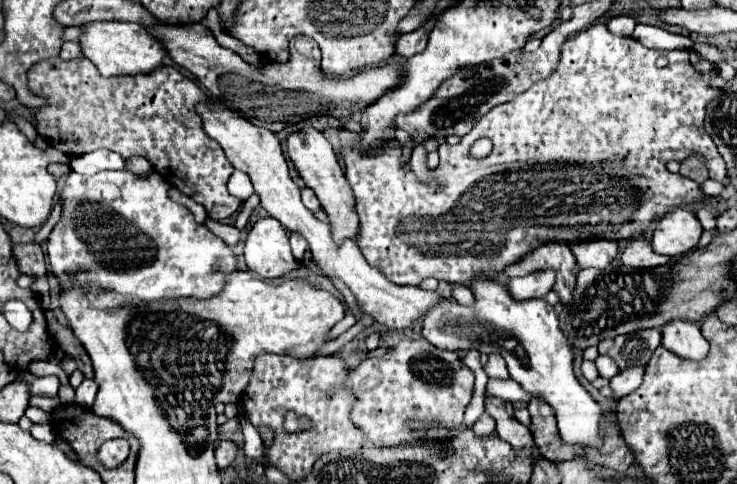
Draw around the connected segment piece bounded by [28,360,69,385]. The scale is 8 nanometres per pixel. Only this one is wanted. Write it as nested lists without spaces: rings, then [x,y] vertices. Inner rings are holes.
[[[36,360],[36,364],[30,364],[28,372],[30,372],[30,374],[36,374],[36,376],[56,374],[56,376],[60,378],[62,385],[69,385],[69,378],[66,378],[66,374],[64,374],[64,370],[61,366],[58,366],[58,364],[50,364],[48,360],[42,360],[42,362],[38,362],[38,360]]]

